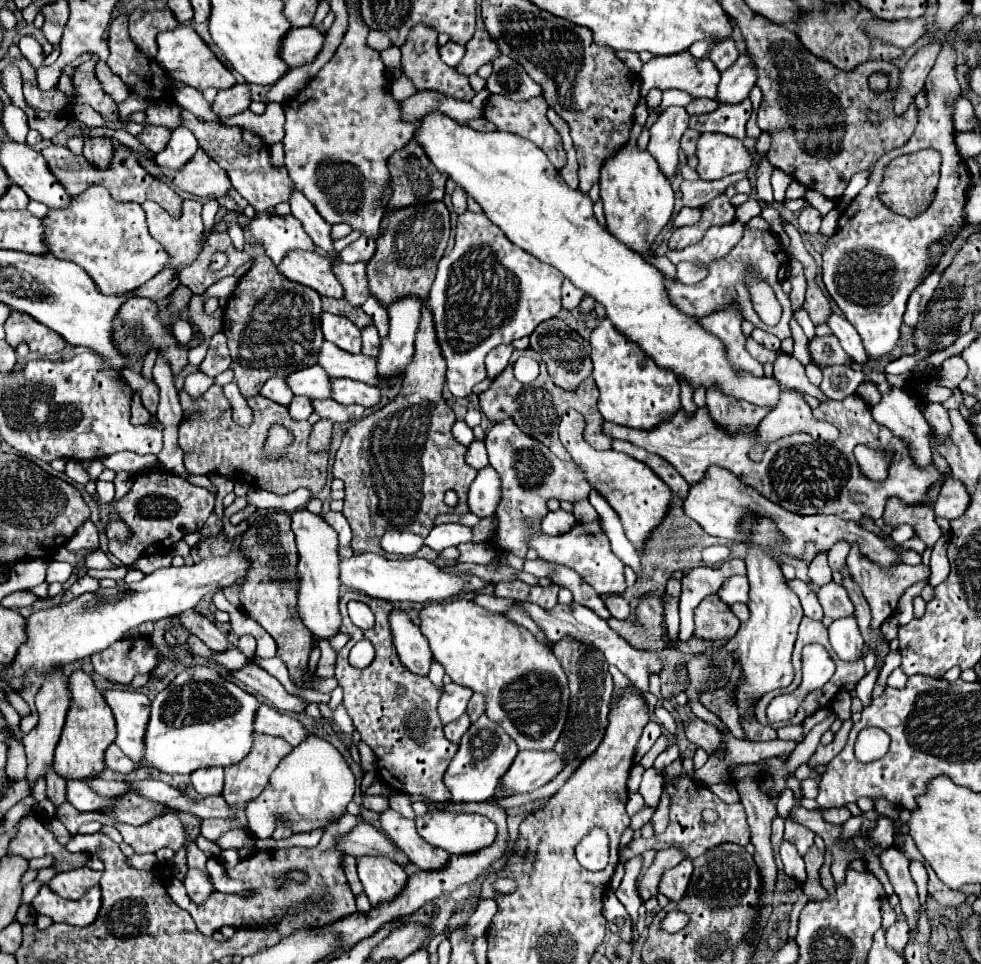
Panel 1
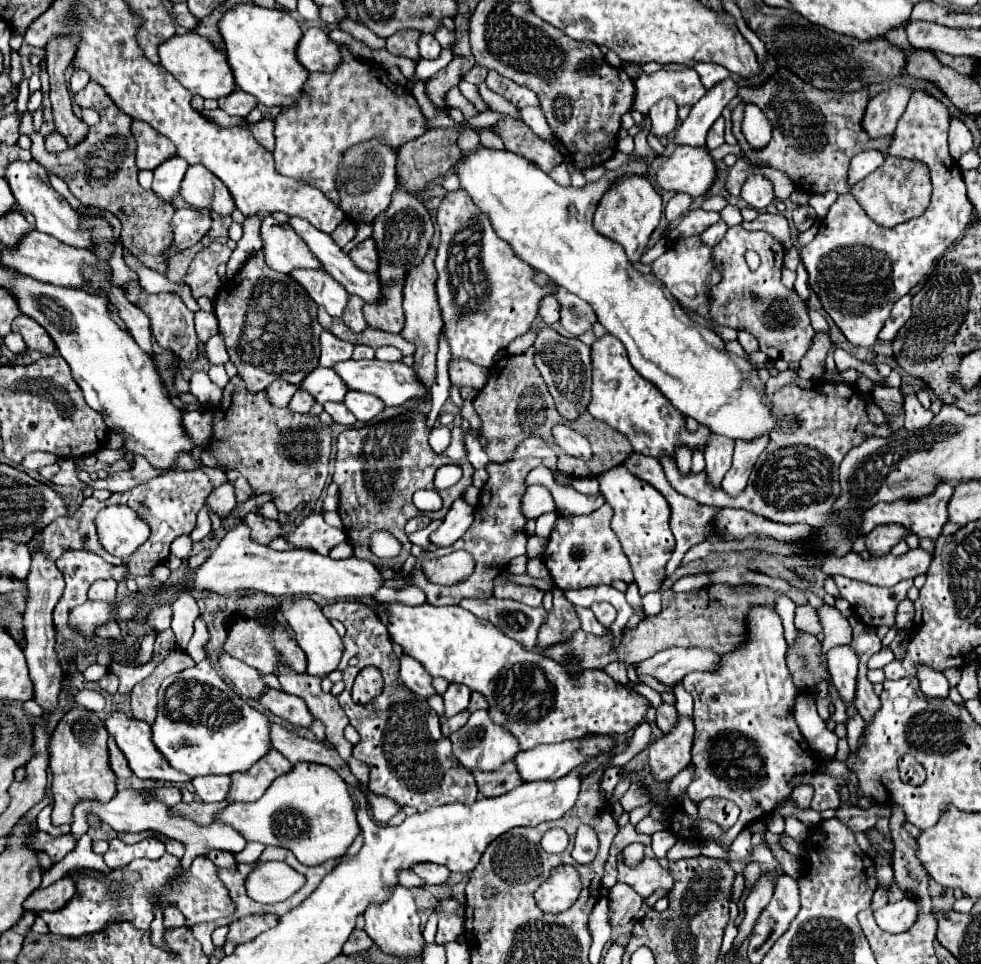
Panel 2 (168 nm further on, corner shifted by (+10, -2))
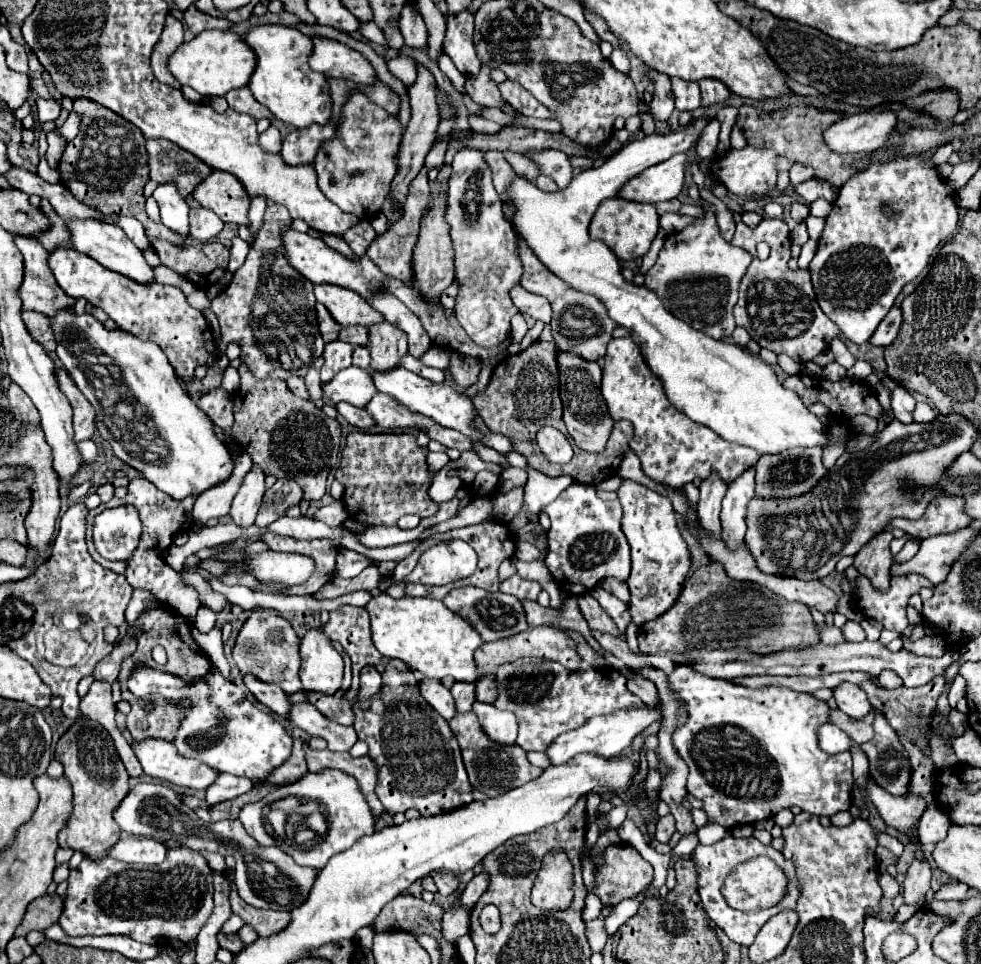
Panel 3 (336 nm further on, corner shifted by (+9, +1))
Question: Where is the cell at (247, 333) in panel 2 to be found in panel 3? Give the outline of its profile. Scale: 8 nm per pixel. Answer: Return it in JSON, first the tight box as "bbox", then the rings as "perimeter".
{"bbox":[212,204,324,378],"perimeter":[[[270,204],[264,214],[262,228],[256,234],[254,244],[250,246],[250,254],[246,262],[234,272],[234,280],[228,288],[224,288],[216,300],[212,300],[212,312],[220,322],[220,346],[226,348],[230,342],[238,342],[242,348],[242,362],[250,366],[256,378],[288,378],[288,376],[304,376],[298,374],[302,366],[310,366],[316,358],[324,352],[324,340],[318,332],[316,322],[316,298],[314,298],[314,284],[308,282],[300,272],[296,272],[284,256],[282,234],[286,228],[292,226],[292,216],[280,204]]]}

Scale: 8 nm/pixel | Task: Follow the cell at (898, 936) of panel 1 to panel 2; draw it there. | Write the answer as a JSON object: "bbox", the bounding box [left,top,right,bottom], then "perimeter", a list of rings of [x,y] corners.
{"bbox":[875,897,917,933],"perimeter":[[[903,897],[901,901],[897,903],[891,903],[891,905],[885,905],[883,909],[875,911],[875,921],[877,925],[887,931],[887,933],[903,933],[907,931],[915,919],[917,919],[917,905],[911,897]]]}

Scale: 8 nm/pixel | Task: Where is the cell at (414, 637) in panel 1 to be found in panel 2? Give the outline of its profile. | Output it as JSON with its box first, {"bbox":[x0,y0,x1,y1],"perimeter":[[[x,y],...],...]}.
{"bbox":[399,651,435,697],"perimeter":[[[405,651],[401,653],[401,659],[399,659],[399,665],[401,665],[401,671],[399,671],[399,677],[401,681],[417,695],[421,697],[429,697],[435,693],[435,689],[431,687],[431,675],[425,671],[425,667],[409,657]]]}

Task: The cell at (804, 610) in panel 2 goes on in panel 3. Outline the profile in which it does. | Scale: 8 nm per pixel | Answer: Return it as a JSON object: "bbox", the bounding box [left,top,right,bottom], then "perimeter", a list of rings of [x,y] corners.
{"bbox":[820,624,846,644],"perimeter":[[[824,624],[824,626],[820,626],[822,628],[822,642],[824,644],[842,644],[842,642],[846,642],[846,638],[844,638],[844,634],[842,634],[842,630],[840,628],[836,628],[836,626],[828,626],[828,624]]]}

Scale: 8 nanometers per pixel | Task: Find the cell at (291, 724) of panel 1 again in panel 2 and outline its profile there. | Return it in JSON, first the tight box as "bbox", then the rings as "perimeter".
{"bbox":[269,723,359,785],"perimeter":[[[277,723],[269,725],[269,739],[271,739],[271,747],[275,751],[283,753],[291,763],[309,761],[309,763],[329,765],[343,777],[345,783],[349,783],[349,785],[359,783],[353,777],[353,773],[349,771],[349,765],[339,757],[339,753],[327,749],[323,743],[299,737],[293,731],[289,731],[289,729],[285,729],[285,727],[277,725]]]}

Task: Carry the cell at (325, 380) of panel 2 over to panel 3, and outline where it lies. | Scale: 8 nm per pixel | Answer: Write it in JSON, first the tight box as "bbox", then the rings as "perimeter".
{"bbox":[324,366,376,408],"perimeter":[[[350,366],[346,370],[340,370],[332,382],[324,384],[324,394],[334,404],[338,402],[350,402],[358,408],[364,408],[368,400],[372,400],[372,394],[376,394],[376,386],[372,382],[372,370]]]}

